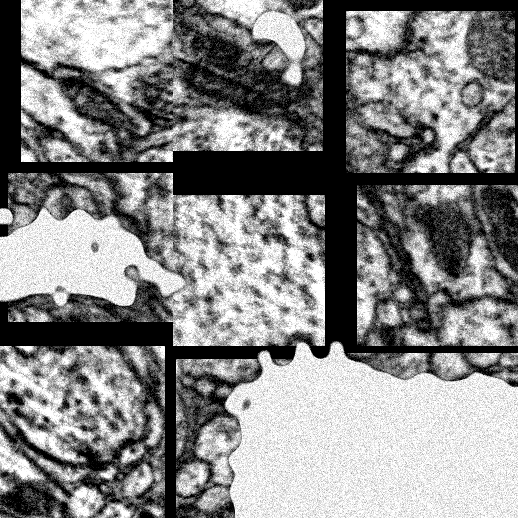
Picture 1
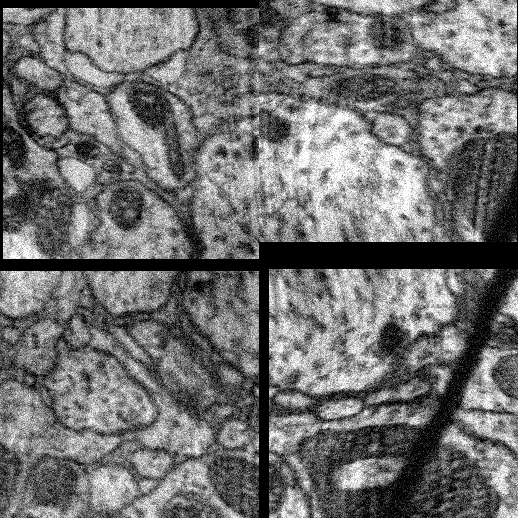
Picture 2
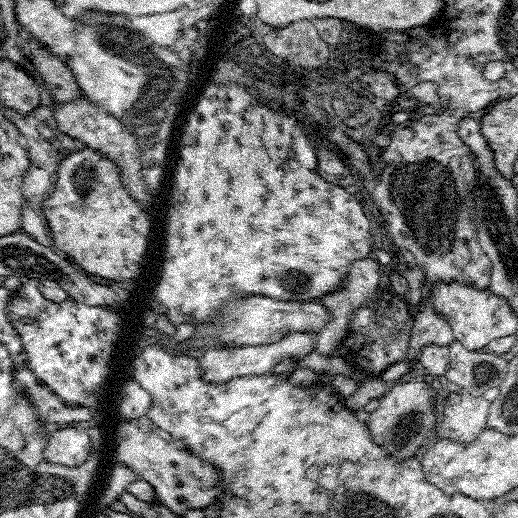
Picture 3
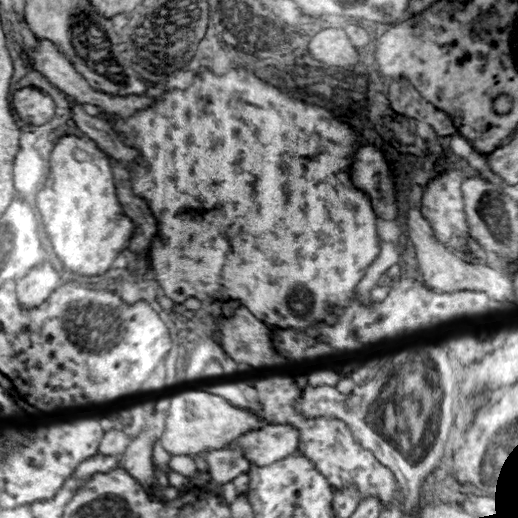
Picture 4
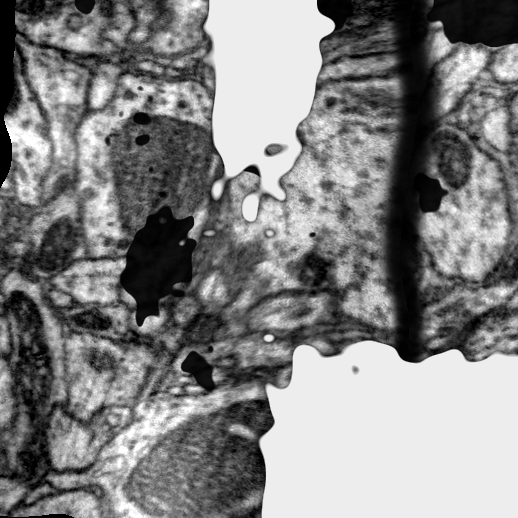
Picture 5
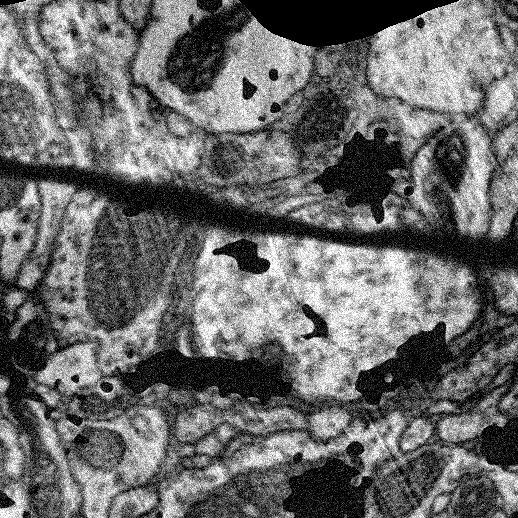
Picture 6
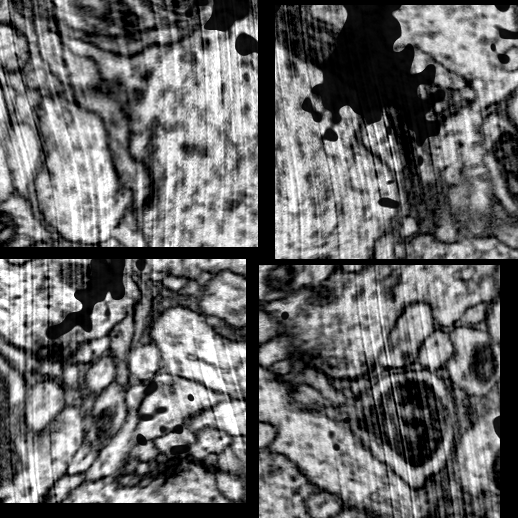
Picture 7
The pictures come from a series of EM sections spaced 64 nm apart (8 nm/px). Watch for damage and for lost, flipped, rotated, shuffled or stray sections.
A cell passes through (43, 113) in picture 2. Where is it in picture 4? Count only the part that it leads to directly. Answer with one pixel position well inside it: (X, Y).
(33, 107)

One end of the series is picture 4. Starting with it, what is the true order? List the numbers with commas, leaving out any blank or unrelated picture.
4, 7, 1, 3, 5, 6, 2

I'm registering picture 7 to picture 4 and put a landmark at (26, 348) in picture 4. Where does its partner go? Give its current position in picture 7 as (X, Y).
(14, 287)

